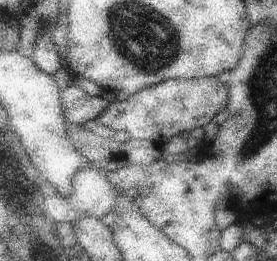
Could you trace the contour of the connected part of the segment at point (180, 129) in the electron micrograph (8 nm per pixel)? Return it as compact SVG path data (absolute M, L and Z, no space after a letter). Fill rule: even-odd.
M219 78L172 79L149 86L123 102L114 101L100 115L97 122L115 131L126 131L132 139L153 141L165 145L178 135L189 135L191 130L204 127L225 110L230 90Z

